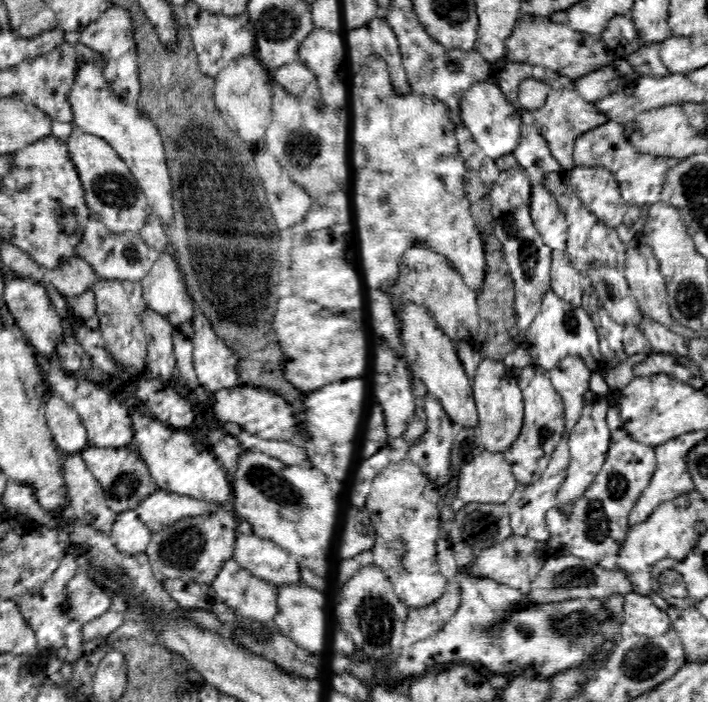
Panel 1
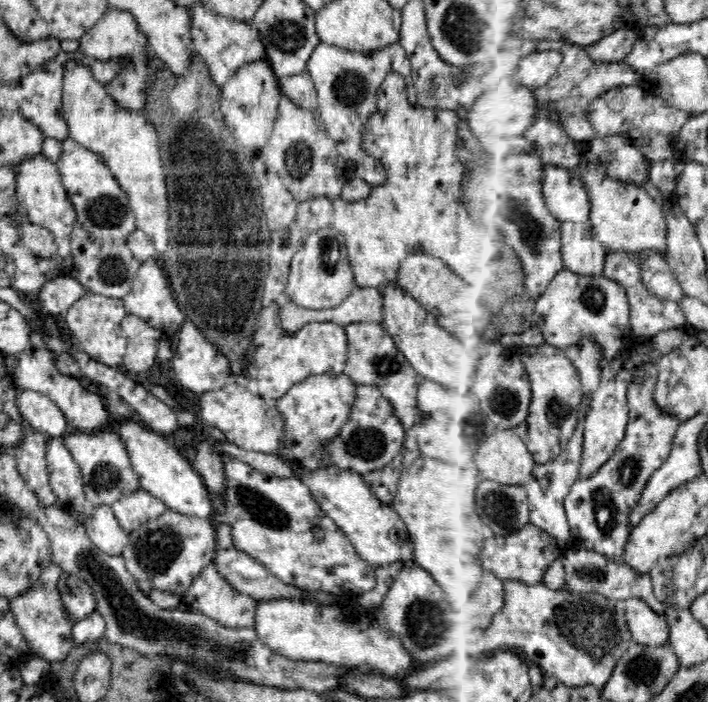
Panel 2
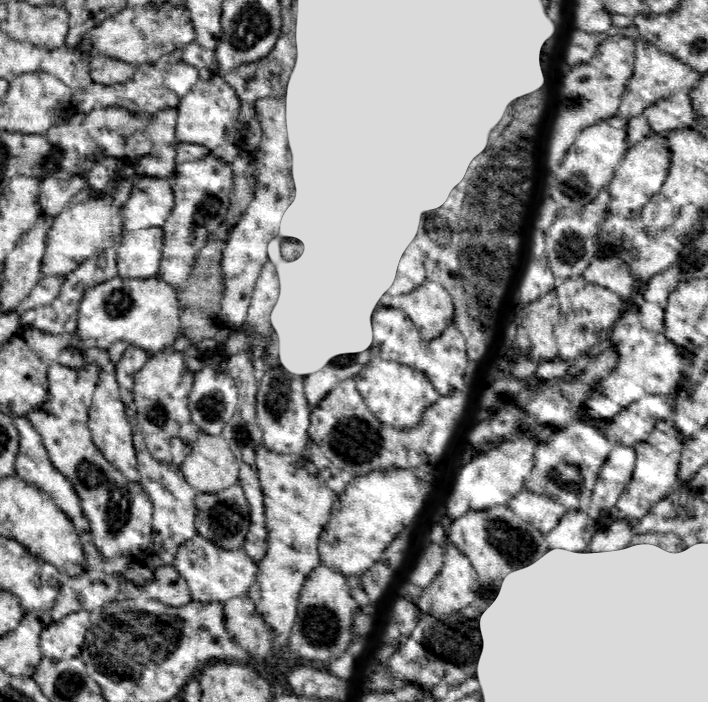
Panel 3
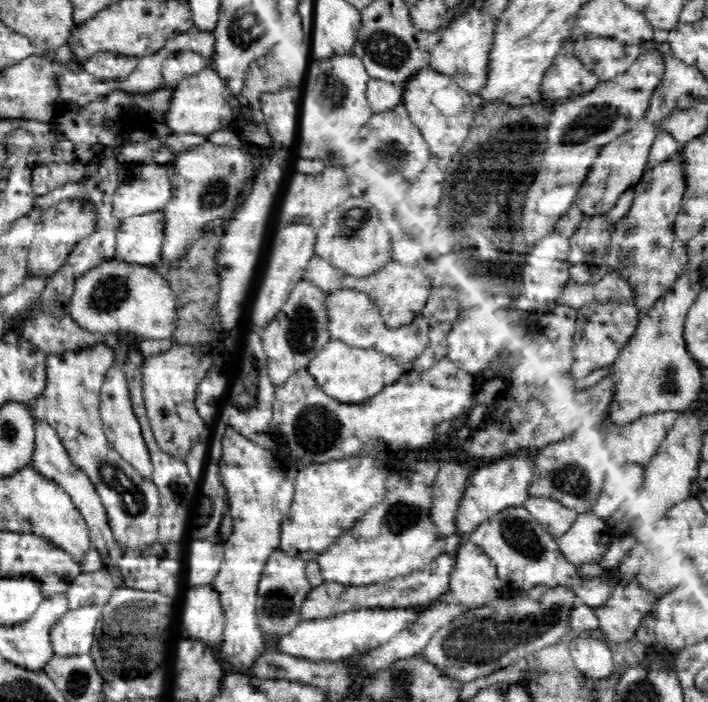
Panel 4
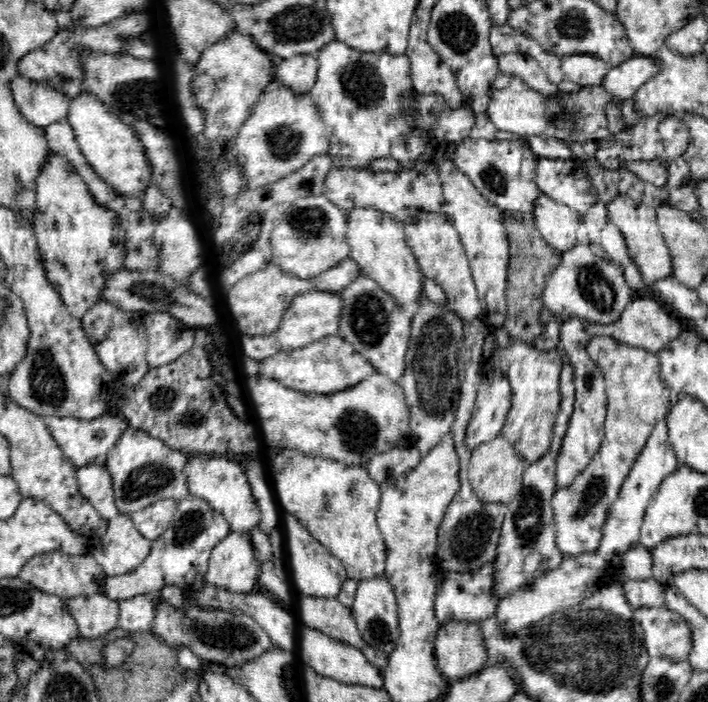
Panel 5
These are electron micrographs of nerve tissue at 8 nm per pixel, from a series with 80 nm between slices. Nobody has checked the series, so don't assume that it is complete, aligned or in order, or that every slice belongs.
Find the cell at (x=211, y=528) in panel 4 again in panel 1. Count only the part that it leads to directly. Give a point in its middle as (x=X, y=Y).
(x=484, y=524)

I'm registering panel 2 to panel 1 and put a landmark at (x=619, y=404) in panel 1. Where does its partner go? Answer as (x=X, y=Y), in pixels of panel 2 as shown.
(x=647, y=381)

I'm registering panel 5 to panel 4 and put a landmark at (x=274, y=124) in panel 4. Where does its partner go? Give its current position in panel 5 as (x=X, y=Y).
(x=439, y=121)

